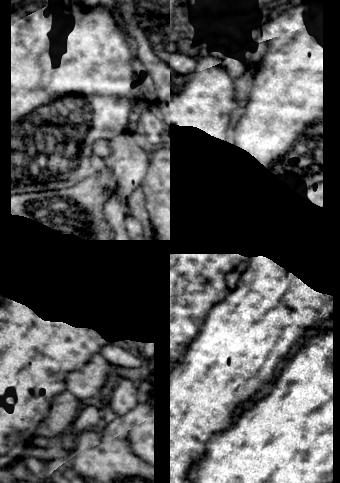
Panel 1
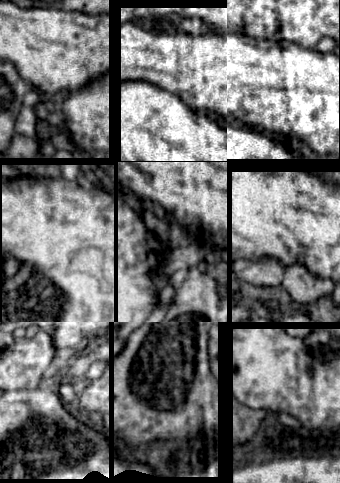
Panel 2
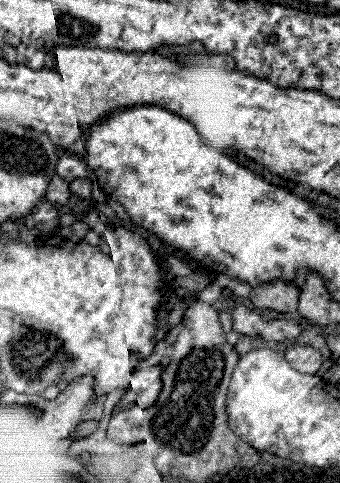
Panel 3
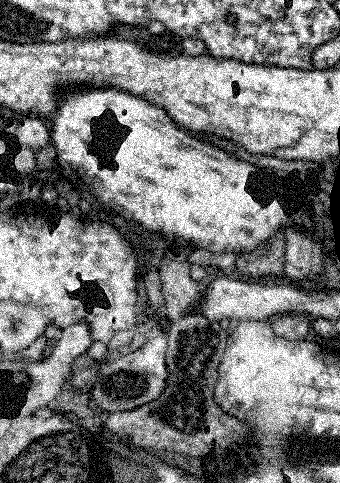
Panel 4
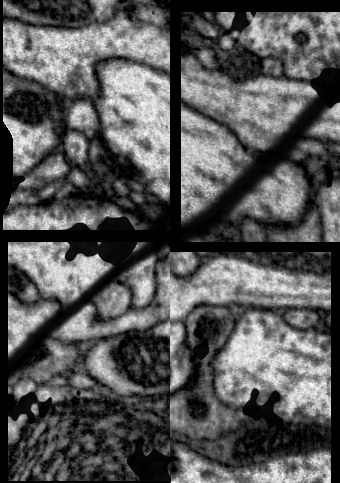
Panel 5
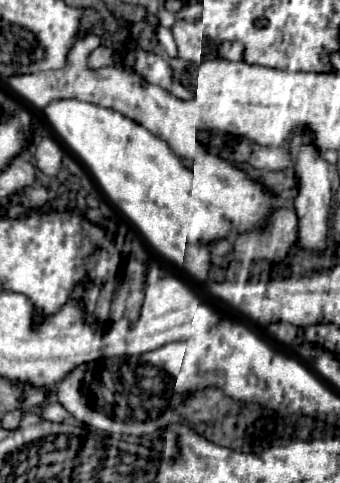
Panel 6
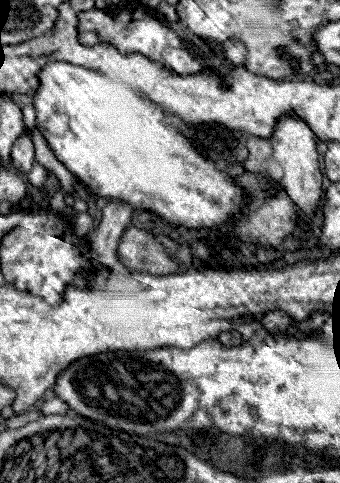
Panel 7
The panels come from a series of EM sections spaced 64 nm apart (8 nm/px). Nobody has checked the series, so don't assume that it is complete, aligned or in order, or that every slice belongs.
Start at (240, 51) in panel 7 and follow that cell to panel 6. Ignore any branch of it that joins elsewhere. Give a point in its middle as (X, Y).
(233, 51)

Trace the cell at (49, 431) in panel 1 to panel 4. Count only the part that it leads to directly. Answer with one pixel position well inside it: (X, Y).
(268, 262)

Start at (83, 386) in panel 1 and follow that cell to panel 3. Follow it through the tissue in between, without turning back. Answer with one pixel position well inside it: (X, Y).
(315, 306)

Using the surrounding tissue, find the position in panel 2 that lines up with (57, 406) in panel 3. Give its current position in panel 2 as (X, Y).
(32, 338)

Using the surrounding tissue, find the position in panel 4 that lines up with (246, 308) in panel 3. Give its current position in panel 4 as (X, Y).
(234, 286)

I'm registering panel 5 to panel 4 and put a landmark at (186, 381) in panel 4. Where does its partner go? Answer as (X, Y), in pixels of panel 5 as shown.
(197, 367)

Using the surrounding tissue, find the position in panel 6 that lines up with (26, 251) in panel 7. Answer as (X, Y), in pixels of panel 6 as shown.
(24, 249)

